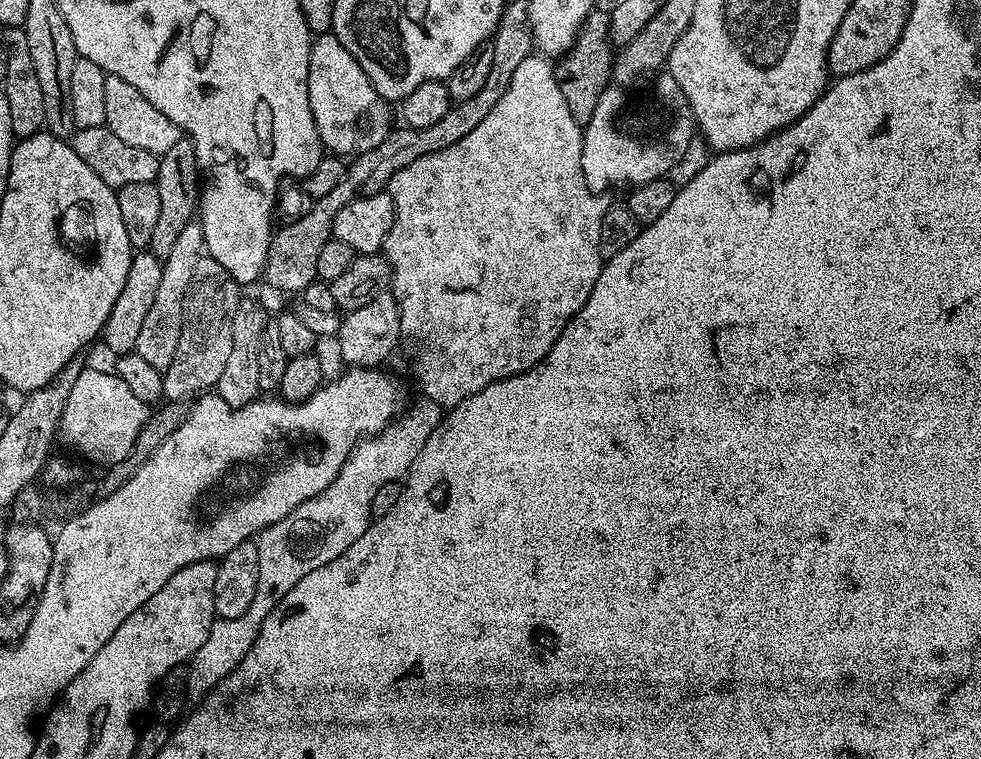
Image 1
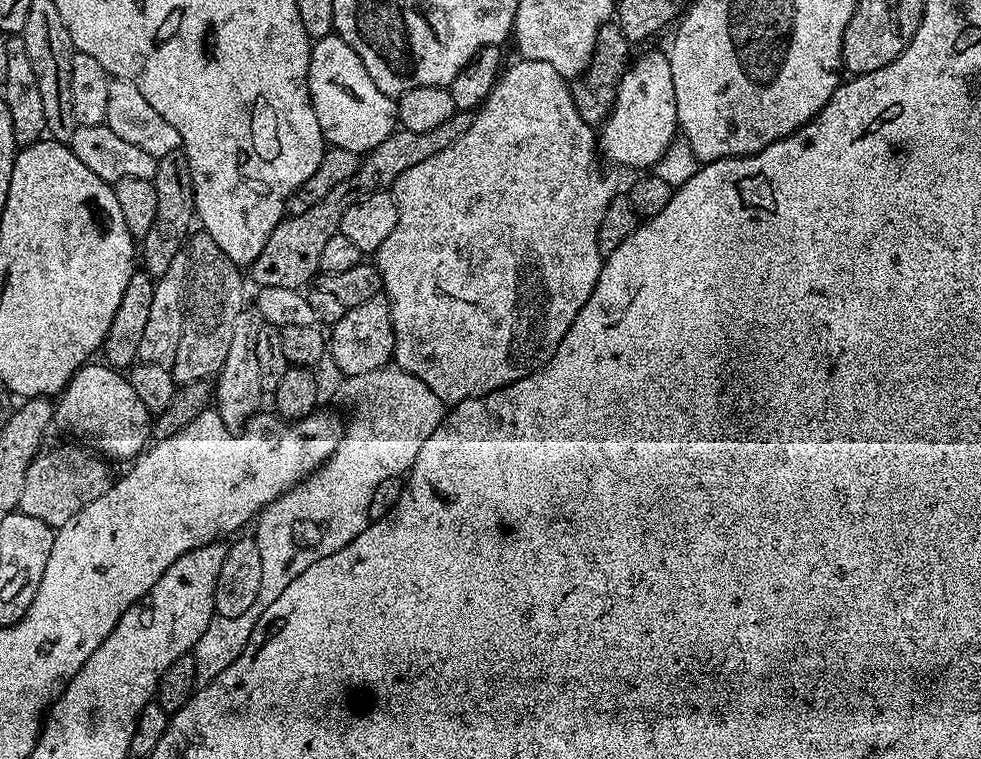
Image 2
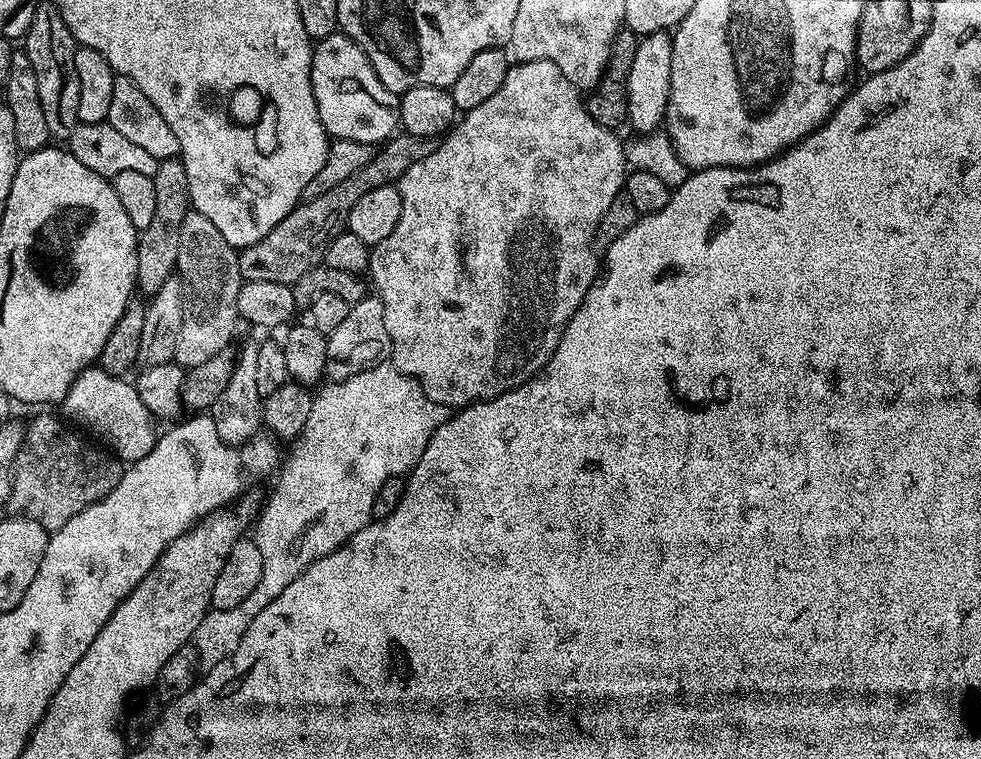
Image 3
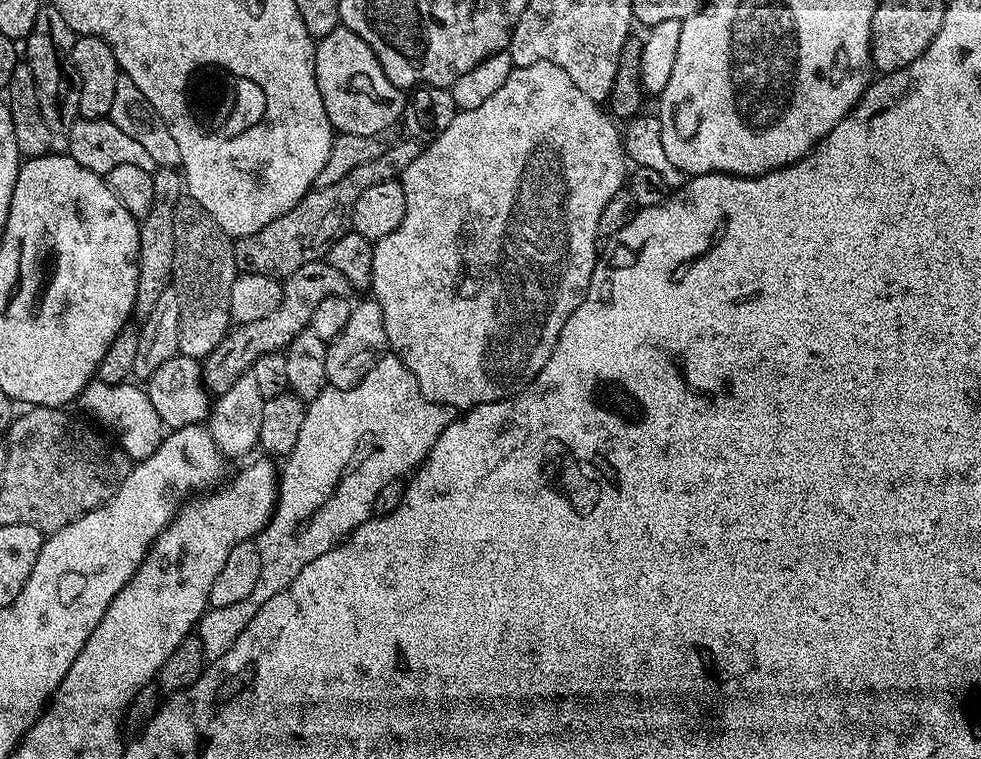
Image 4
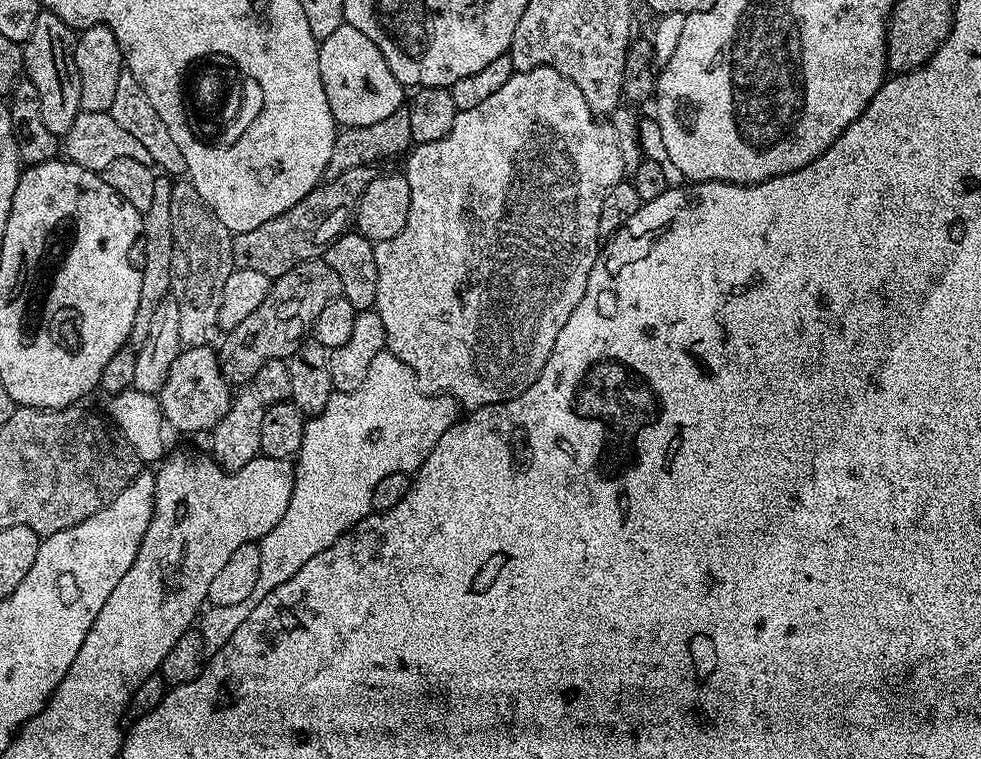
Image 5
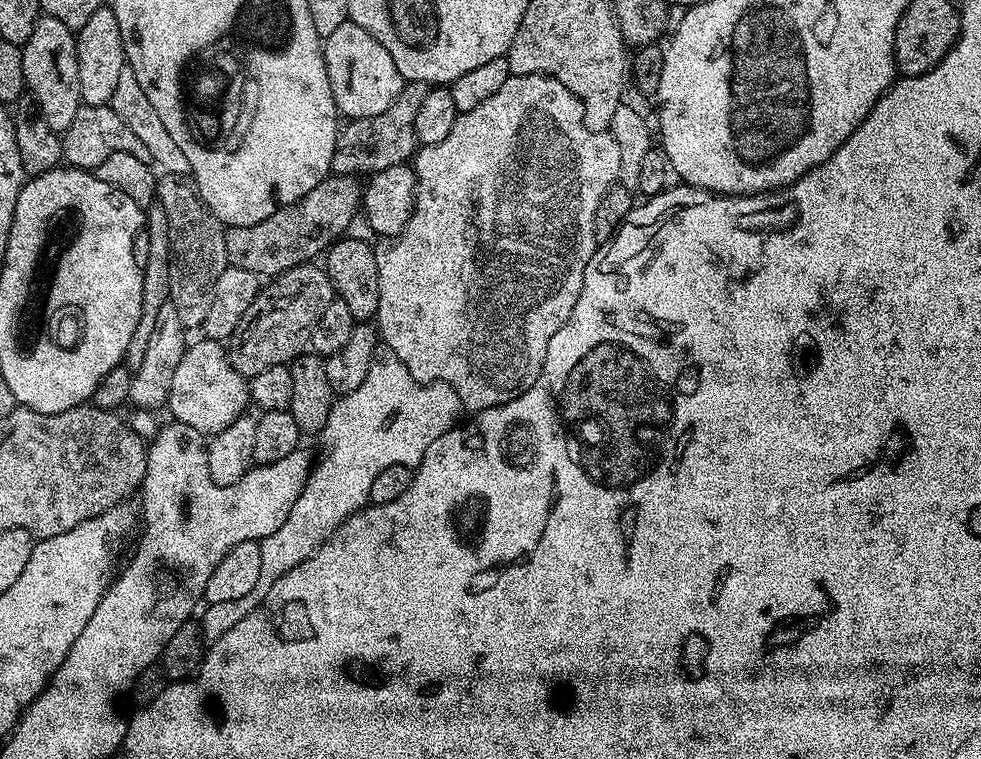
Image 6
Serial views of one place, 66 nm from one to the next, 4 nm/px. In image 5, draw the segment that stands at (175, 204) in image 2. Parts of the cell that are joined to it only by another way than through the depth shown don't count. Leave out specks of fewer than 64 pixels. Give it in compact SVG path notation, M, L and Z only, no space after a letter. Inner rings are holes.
M157 175L154 182L154 202L150 202L150 210L142 213L142 248L144 244L144 264L140 268L142 290L138 294L138 310L134 314L134 326L130 326L128 344L138 349L150 335L153 315L158 310L158 302L172 290L170 282L170 262L172 261L172 227L170 226L170 194L173 181L167 175Z

